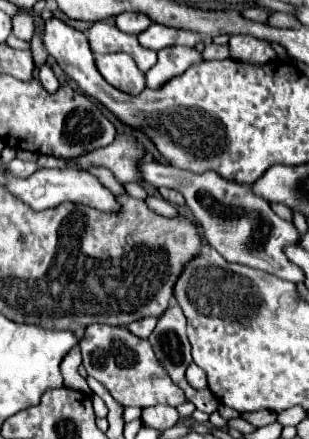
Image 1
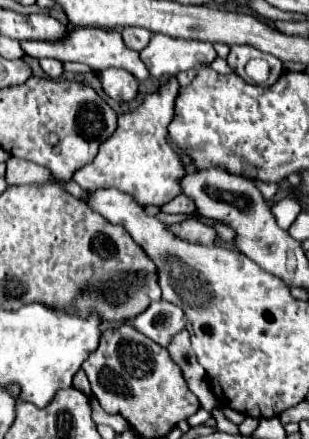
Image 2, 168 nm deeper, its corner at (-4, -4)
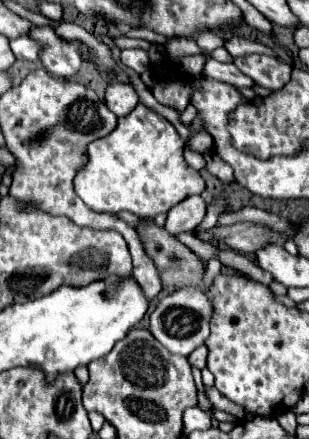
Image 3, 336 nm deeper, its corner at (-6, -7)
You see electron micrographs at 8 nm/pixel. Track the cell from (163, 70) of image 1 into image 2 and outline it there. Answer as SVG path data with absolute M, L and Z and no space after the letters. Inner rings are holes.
M176 77L158 91L146 95L142 105L118 117L116 131L102 141L92 163L74 173L74 181L88 193L98 189L118 189L130 193L142 205L166 205L182 193L180 181L186 177L184 163L168 143L168 125L174 119L174 101L178 97Z

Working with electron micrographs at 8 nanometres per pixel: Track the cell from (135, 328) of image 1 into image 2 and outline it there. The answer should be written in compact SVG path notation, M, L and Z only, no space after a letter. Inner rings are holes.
M154 301L146 311L142 311L132 323L142 335L150 337L162 347L168 347L180 331L186 329L184 311L168 301Z

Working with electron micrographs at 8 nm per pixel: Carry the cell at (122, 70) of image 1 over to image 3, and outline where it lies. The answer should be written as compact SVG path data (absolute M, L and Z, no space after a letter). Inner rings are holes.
M112 82L106 88L106 106L116 114L116 116L126 116L132 112L132 108L138 104L138 96L132 88L132 84L124 82Z

